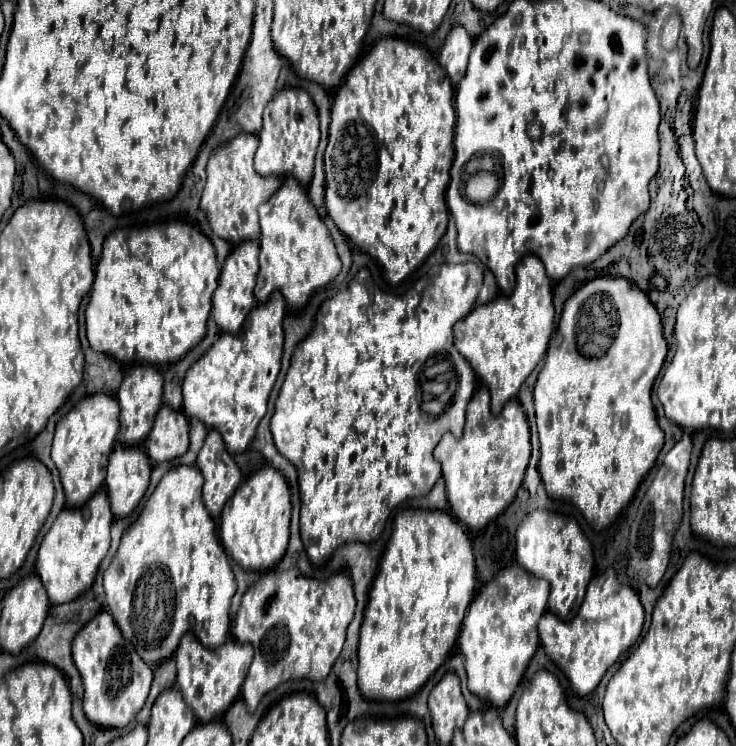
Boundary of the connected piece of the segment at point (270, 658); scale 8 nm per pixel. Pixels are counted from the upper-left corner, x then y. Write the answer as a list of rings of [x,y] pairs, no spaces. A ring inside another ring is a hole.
[[[342,569],[327,579],[305,578],[299,574],[299,570],[269,571],[265,572],[255,584],[249,586],[245,592],[241,606],[237,610],[237,618],[233,624],[233,636],[241,644],[251,644],[255,650],[253,664],[249,668],[249,674],[243,684],[243,702],[247,706],[247,712],[255,712],[261,698],[277,688],[283,682],[289,680],[325,680],[335,664],[335,660],[341,654],[347,626],[355,616],[355,594],[353,594],[353,582],[349,578],[347,569]]]

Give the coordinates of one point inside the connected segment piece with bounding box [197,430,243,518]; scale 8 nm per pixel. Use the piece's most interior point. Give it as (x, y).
(222, 476)

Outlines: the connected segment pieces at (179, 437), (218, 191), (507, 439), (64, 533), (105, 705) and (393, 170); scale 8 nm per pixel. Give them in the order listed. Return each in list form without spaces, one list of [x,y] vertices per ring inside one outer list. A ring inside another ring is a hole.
[[[163,406],[147,438],[147,454],[153,464],[183,456],[189,448],[189,420],[181,410]]]
[[[239,134],[229,144],[219,146],[207,164],[207,184],[201,196],[201,210],[205,210],[207,220],[213,232],[231,242],[241,244],[243,240],[257,240],[259,238],[259,216],[257,208],[263,200],[269,200],[279,190],[281,178],[269,176],[263,178],[253,168],[253,156],[257,150],[257,136],[255,134]]]
[[[479,386],[467,406],[467,424],[465,424],[463,436],[459,440],[451,434],[443,436],[443,440],[435,448],[435,456],[437,456],[437,460],[441,460],[441,466],[443,466],[447,500],[449,500],[453,516],[469,528],[475,528],[475,530],[485,528],[487,522],[497,518],[513,502],[513,498],[525,478],[527,464],[529,464],[531,432],[529,432],[529,422],[527,422],[527,416],[523,412],[519,400],[509,400],[503,406],[503,410],[497,416],[493,416],[489,410],[489,390],[487,390],[487,386]]]
[[[97,492],[83,508],[65,508],[51,530],[45,534],[35,570],[47,588],[51,604],[65,604],[75,600],[79,594],[91,588],[97,568],[109,550],[109,528],[113,522],[113,512],[109,508],[107,492]]]
[[[107,610],[95,614],[73,638],[73,662],[83,680],[83,712],[87,720],[103,728],[125,728],[135,714],[143,708],[151,680],[153,668],[139,660],[139,654],[131,644],[119,636],[119,628],[111,620]]]
[[[389,37],[378,40],[371,48],[371,52],[353,66],[353,70],[347,74],[347,80],[337,90],[337,96],[335,96],[333,108],[331,108],[329,144],[325,150],[325,174],[327,174],[325,206],[327,206],[327,212],[329,212],[331,220],[335,222],[335,226],[349,238],[349,242],[355,248],[369,254],[371,258],[375,258],[381,264],[383,274],[391,284],[399,284],[415,268],[419,268],[427,260],[427,256],[435,250],[437,242],[441,240],[441,236],[447,230],[449,212],[447,212],[447,204],[445,204],[445,192],[447,192],[447,184],[449,184],[449,170],[453,164],[453,132],[455,132],[453,88],[451,88],[451,82],[447,80],[447,74],[443,72],[443,68],[439,68],[439,64],[433,60],[433,56],[424,47],[405,39]]]

